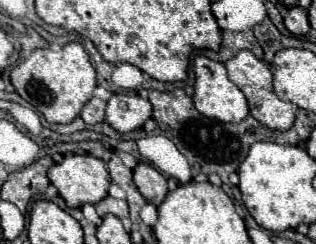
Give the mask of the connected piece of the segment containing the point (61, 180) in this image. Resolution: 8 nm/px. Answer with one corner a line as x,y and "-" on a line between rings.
67,155
47,171
47,177
69,207
101,201
111,183
105,161
93,155

